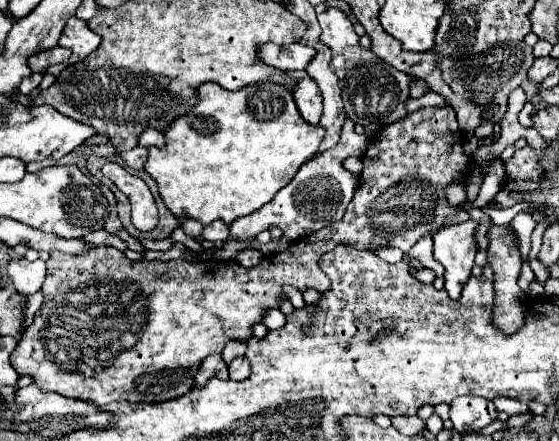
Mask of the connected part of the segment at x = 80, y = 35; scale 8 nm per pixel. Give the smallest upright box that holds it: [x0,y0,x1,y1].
[58,16,100,64]

